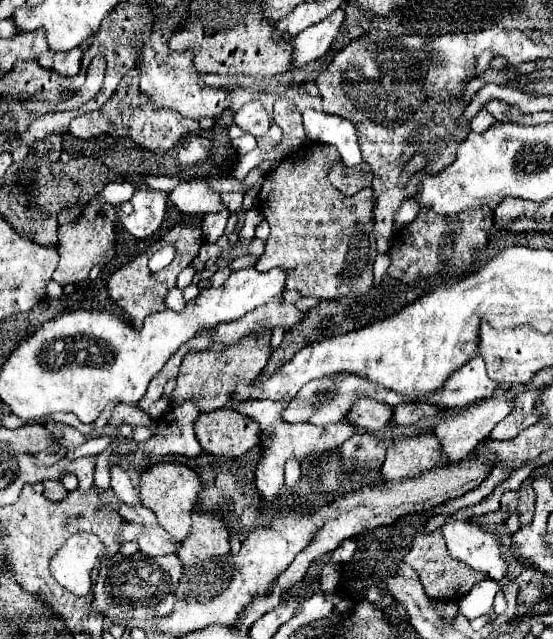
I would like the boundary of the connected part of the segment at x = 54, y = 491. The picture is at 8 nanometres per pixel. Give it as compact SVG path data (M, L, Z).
M44 481L44 497L50 501L62 501L66 497L66 489L60 481Z

